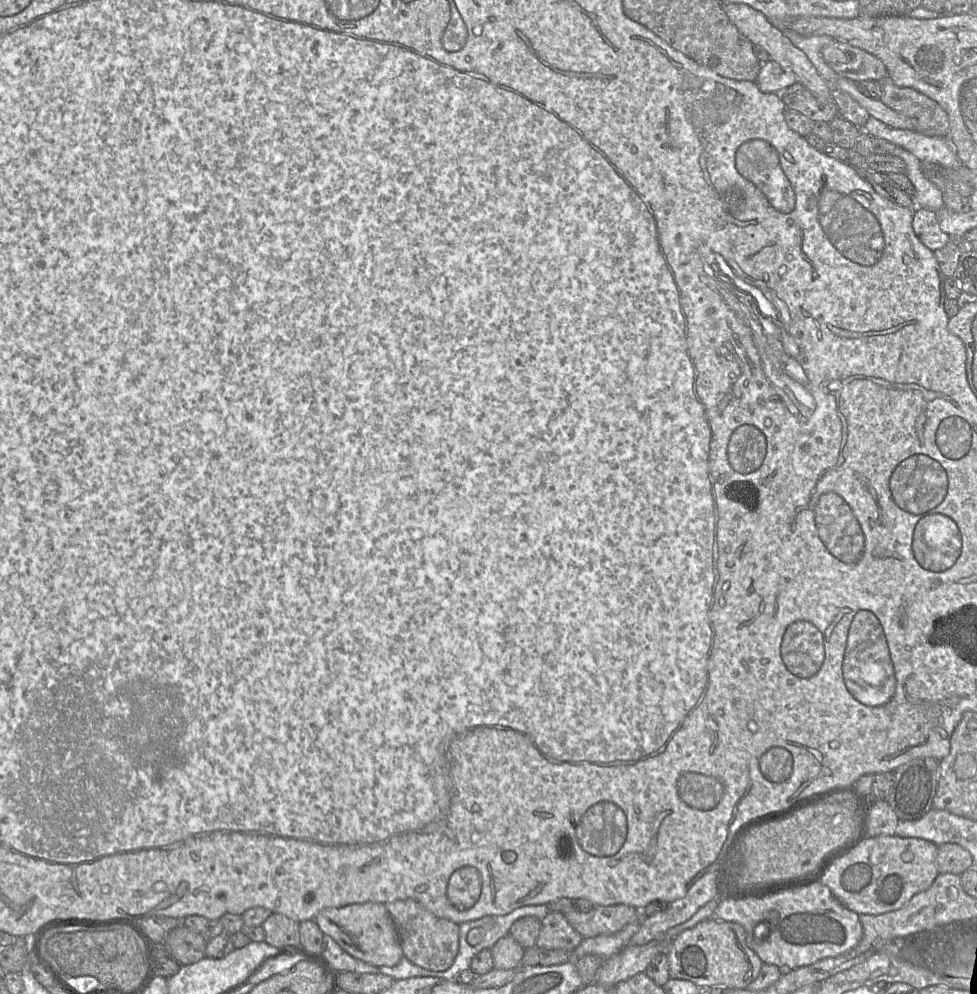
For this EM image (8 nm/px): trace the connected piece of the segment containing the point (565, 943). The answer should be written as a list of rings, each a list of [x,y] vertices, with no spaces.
[[[549,911],[541,920],[541,929],[535,946],[573,952],[583,937],[566,920],[562,912]]]

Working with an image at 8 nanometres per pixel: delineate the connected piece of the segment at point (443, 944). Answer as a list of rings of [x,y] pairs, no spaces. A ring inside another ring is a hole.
[[[415,900],[384,903],[397,928],[403,955],[413,964],[432,971],[448,969],[459,949],[459,925],[437,917]]]

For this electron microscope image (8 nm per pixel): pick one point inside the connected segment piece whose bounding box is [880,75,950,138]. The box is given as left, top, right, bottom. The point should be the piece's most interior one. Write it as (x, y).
(927, 117)

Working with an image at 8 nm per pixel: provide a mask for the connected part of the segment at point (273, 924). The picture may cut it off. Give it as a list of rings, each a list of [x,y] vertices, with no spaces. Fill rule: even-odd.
[[[272,913],[261,925],[265,932],[265,942],[278,950],[297,947],[300,943],[300,922],[283,914]]]

